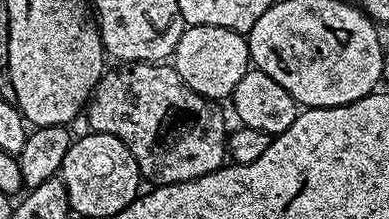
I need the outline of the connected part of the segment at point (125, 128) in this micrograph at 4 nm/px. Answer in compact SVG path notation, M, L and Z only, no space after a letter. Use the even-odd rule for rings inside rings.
M156 62L154 64L120 63L119 68L104 71L103 76L90 95L86 109L87 128L92 132L104 132L121 138L129 146L139 167L139 175L144 181L152 180L152 185L180 184L193 178L215 172L224 167L227 155L229 127L218 103L197 94L177 74L174 63Z

